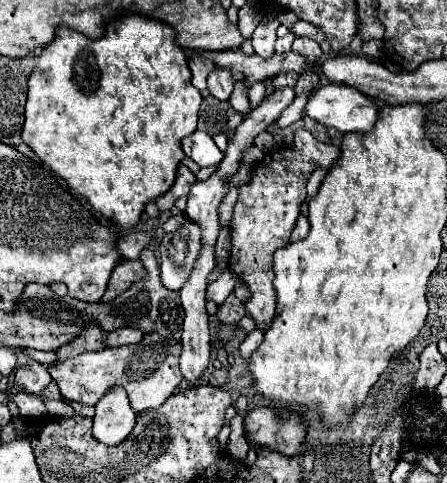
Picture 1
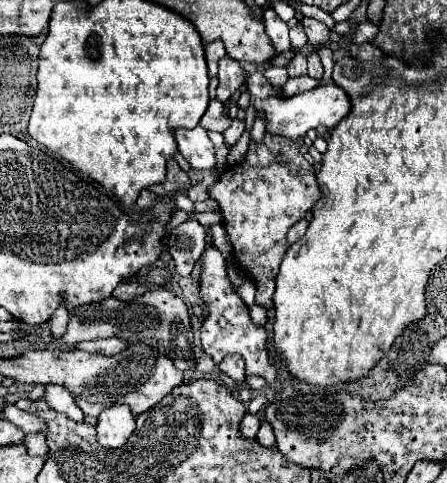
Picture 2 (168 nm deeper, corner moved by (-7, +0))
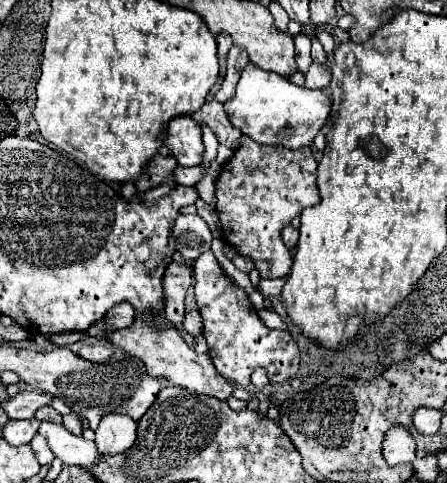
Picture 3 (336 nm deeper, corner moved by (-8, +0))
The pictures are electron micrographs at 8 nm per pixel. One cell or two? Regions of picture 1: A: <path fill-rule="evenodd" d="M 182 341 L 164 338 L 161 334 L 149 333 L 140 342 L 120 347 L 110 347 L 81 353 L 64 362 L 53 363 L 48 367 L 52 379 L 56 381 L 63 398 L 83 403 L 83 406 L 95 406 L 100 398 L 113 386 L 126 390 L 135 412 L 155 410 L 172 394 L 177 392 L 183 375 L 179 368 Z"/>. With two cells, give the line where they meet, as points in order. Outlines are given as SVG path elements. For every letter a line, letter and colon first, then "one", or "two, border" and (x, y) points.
A: one

